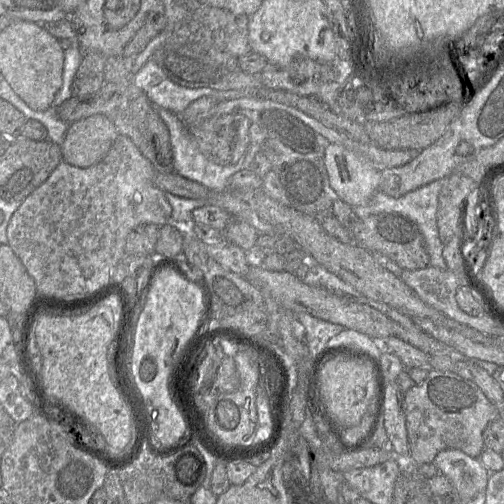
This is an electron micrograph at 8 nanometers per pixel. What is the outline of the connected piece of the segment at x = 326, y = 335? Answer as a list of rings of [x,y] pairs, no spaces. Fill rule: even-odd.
[[[308,313],[296,314],[305,329],[306,344],[311,357],[316,356],[328,344],[329,340],[342,332],[342,325],[317,318]]]

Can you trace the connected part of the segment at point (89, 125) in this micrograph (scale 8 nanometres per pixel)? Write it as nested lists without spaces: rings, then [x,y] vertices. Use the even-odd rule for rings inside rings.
[[[103,114],[72,122],[61,145],[62,160],[79,168],[95,165],[104,158],[118,135],[114,124]]]

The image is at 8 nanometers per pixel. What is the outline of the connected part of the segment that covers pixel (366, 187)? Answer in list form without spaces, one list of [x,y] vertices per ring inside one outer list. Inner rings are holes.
[[[330,144],[324,162],[332,188],[351,207],[368,203],[379,190],[382,170],[345,147]]]

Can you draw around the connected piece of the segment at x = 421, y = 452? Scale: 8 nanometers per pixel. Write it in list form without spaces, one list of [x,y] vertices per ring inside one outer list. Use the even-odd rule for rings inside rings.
[[[429,370],[429,374],[427,378],[419,385],[414,385],[411,389],[409,389],[404,395],[405,402],[405,420],[406,420],[406,430],[408,436],[408,460],[412,462],[414,465],[420,464],[430,464],[433,463],[436,455],[443,450],[447,449],[456,449],[460,450],[471,458],[479,458],[484,448],[483,441],[483,432],[486,426],[493,420],[499,417],[499,412],[497,408],[488,400],[488,398],[484,395],[481,389],[474,383],[473,380],[466,380],[452,371],[439,371],[439,370]]]

